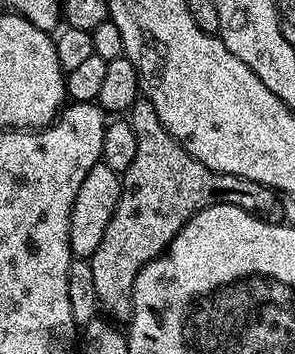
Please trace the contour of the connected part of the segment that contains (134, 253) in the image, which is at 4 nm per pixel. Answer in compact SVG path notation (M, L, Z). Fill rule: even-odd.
M137 98L130 108L130 122L134 129L134 137L138 137L138 153L134 157L134 162L130 164L130 169L123 172L118 209L114 209L114 217L110 217L110 225L106 225L106 233L102 236L102 245L98 245L98 249L90 260L94 269L96 302L99 310L112 321L127 320L131 316L134 281L138 273L151 259L156 259L164 248L170 245L170 241L174 241L174 237L186 225L186 221L190 221L192 215L219 203L234 205L238 209L251 211L260 217L271 216L271 211L275 207L277 210L278 207L277 192L267 185L230 173L216 172L191 156L183 145L163 127L154 105L150 105L148 99Z

